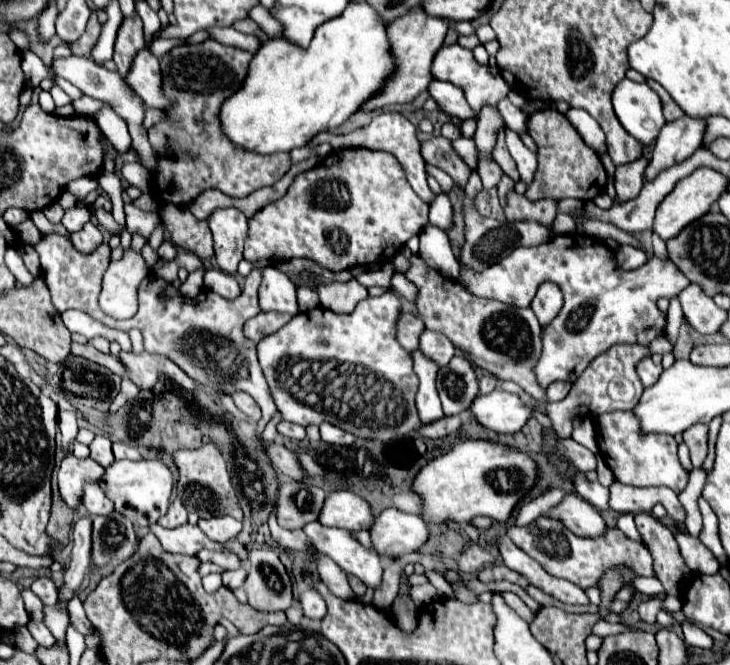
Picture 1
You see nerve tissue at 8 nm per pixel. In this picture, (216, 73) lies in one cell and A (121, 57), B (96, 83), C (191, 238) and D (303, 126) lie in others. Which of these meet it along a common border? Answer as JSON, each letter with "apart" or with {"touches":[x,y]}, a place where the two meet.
{"A":"apart","B":{"touches":[154,149]},"C":{"touches":[175,204]},"D":{"touches":[228,136]}}

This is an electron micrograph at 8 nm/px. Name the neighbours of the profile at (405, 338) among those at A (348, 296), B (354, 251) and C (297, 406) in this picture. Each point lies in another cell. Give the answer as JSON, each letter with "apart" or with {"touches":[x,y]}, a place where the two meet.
{"A":"apart","B":"apart","C":{"touches":[401,345]}}

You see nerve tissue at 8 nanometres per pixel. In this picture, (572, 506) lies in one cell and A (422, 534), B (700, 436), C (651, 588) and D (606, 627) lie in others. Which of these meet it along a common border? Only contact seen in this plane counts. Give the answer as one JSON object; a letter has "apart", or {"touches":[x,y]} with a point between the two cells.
{"A":"apart","B":"apart","C":"apart","D":"apart"}

